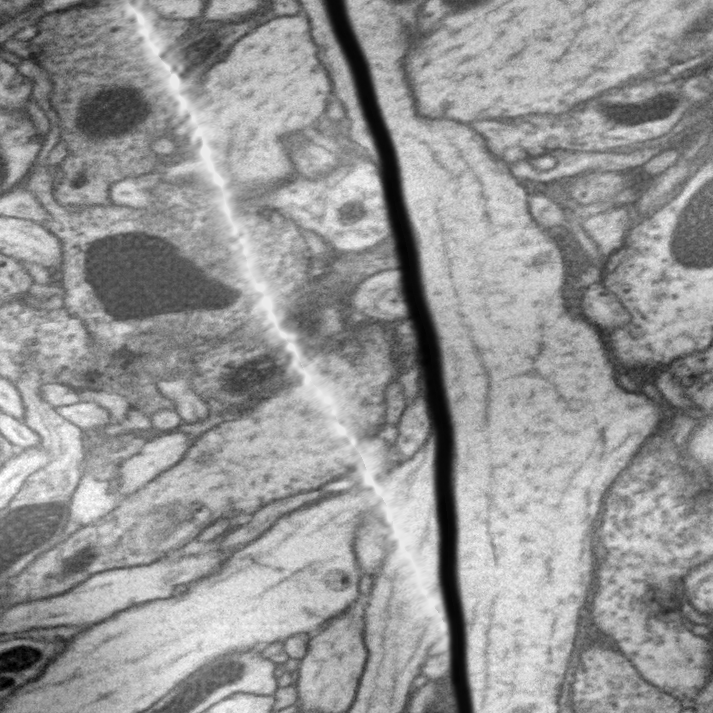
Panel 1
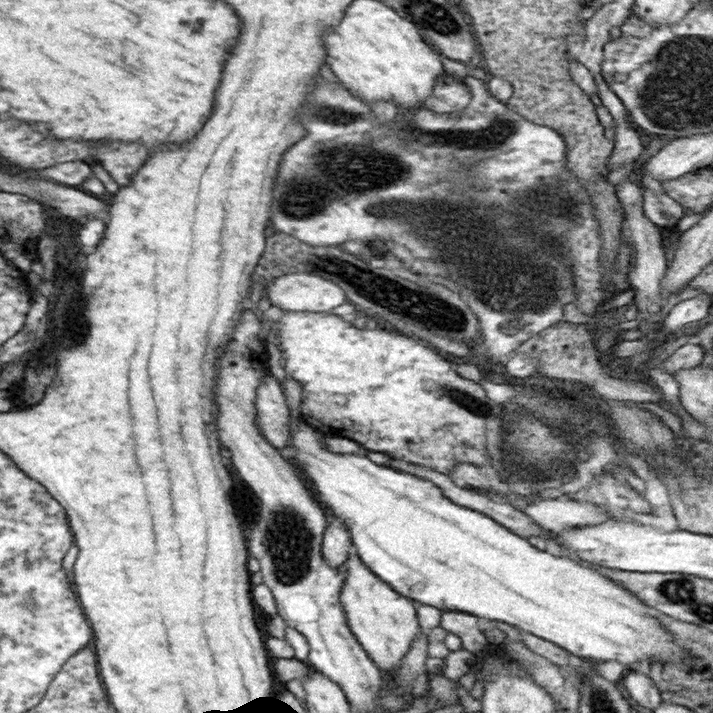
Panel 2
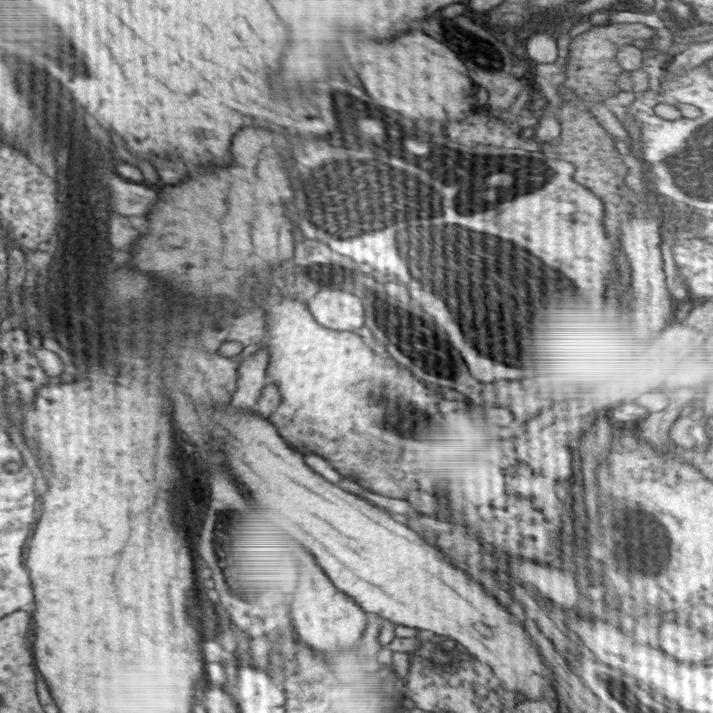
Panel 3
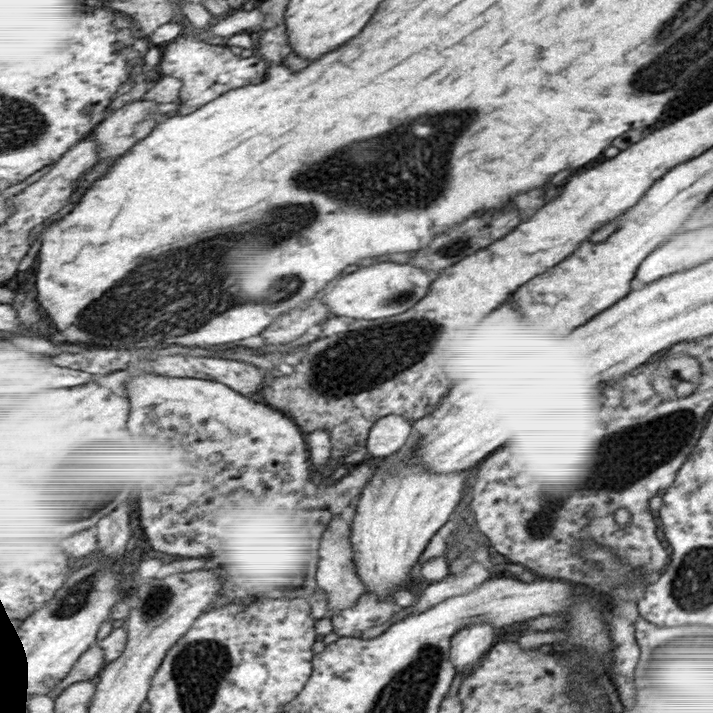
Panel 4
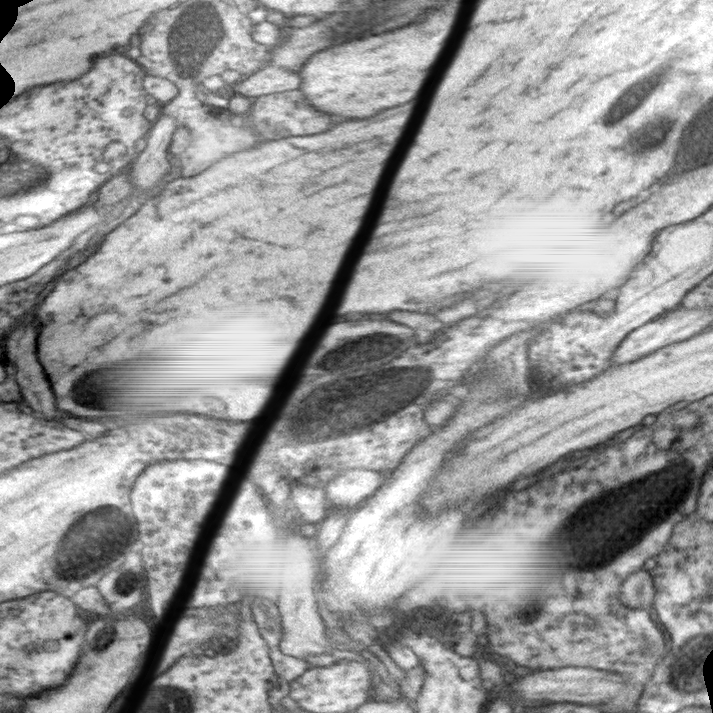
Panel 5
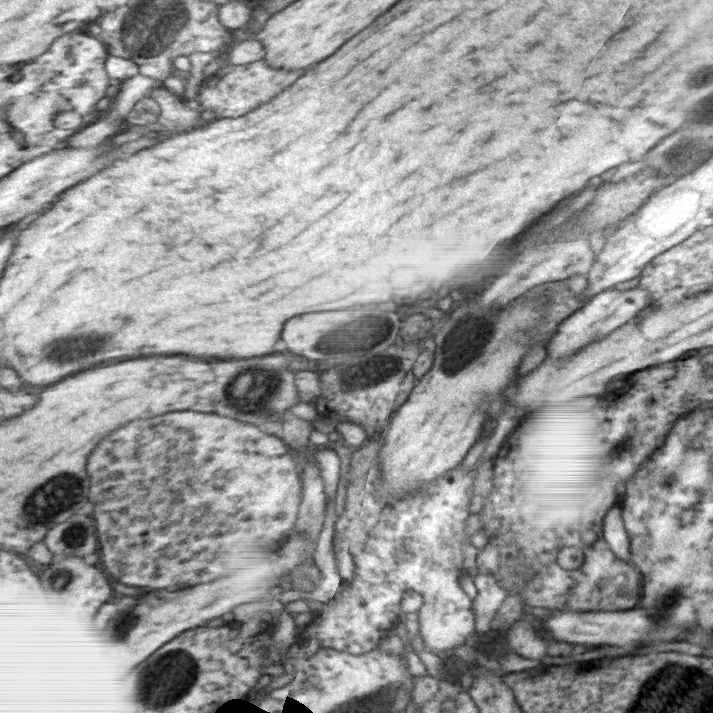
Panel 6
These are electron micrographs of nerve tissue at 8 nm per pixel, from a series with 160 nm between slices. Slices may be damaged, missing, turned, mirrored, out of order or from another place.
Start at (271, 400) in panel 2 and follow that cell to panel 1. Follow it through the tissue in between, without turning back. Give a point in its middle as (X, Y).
(416, 425)

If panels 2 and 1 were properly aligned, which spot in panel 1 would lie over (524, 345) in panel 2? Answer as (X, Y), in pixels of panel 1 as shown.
(164, 395)

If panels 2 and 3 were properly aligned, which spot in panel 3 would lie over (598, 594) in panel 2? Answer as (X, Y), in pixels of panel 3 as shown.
(549, 658)

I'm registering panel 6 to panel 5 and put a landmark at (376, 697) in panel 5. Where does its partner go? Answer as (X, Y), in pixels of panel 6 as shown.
(380, 632)

